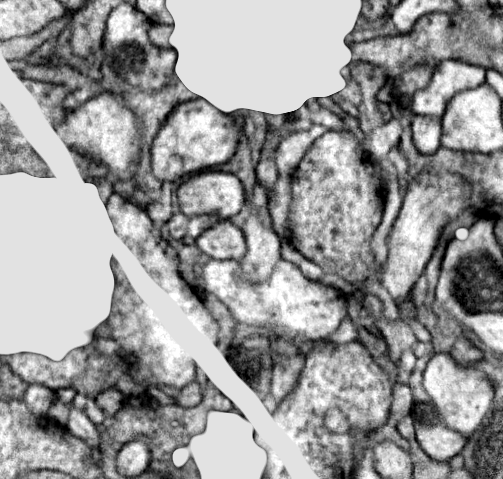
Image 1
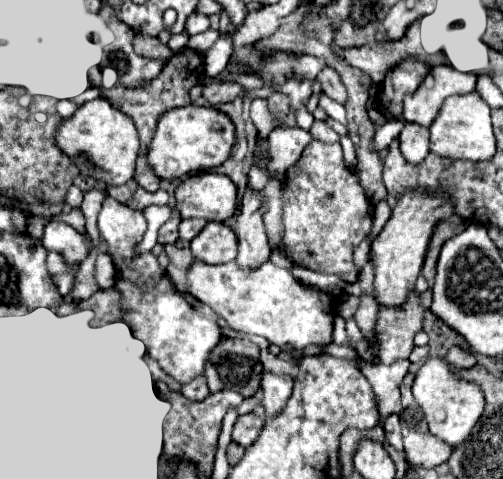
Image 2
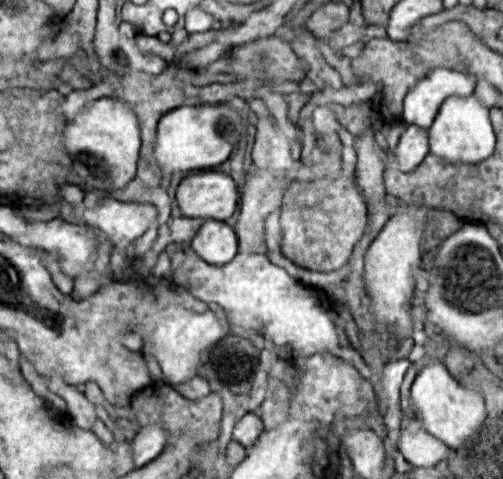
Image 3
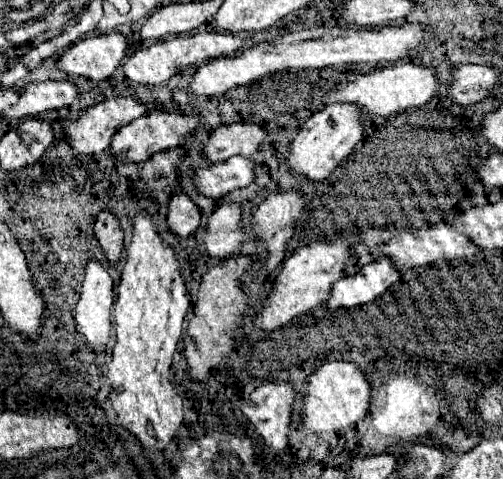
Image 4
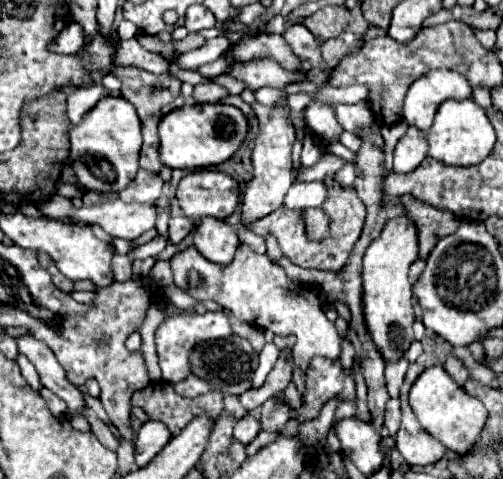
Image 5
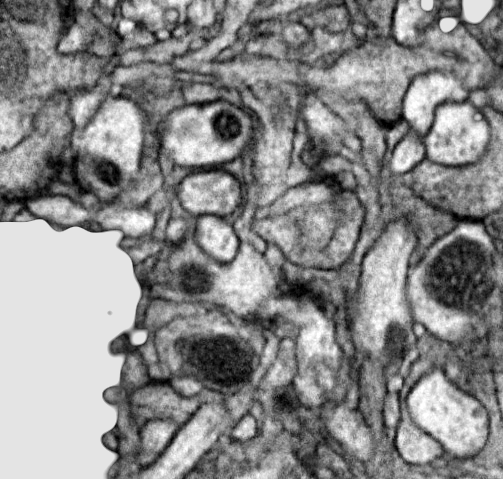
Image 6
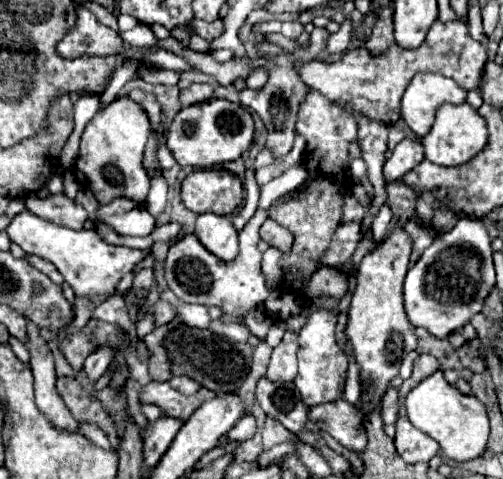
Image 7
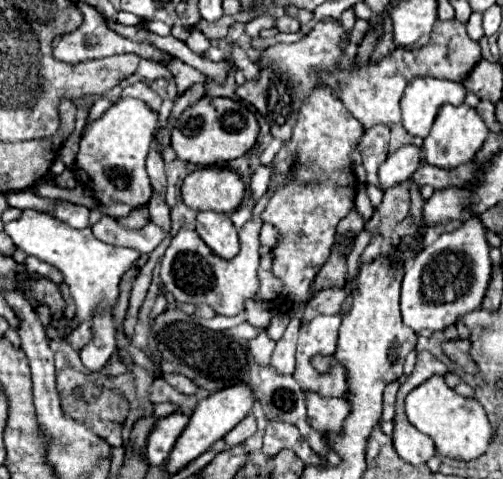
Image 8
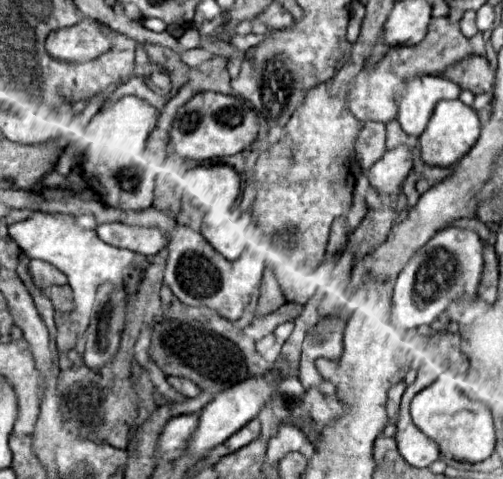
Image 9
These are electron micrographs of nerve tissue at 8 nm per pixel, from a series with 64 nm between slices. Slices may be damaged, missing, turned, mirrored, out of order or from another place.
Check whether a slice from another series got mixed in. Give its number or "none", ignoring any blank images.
4

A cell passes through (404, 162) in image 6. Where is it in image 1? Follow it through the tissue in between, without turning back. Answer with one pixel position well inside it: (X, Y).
(427, 130)

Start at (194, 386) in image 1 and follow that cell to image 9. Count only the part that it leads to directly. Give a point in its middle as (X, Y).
(188, 389)

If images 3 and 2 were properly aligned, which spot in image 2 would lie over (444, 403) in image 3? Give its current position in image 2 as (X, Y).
(444, 403)

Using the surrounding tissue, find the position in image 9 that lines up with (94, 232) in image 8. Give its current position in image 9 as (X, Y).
(99, 235)

